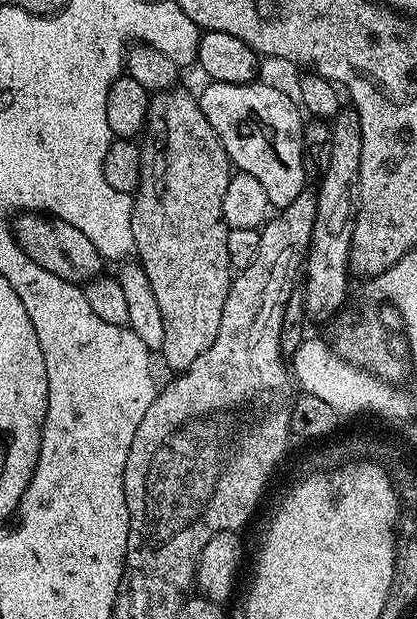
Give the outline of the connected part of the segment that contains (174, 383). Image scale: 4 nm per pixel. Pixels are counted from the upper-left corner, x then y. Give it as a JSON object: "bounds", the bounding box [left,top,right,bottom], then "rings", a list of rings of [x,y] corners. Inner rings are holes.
{"bounds":[125,189,316,567],"rings":[[[306,189],[290,205],[279,208],[259,228],[260,240],[258,241],[258,257],[246,265],[246,269],[239,272],[233,278],[226,305],[222,309],[224,325],[221,327],[220,337],[217,339],[216,346],[211,351],[202,353],[194,365],[190,365],[184,371],[179,372],[172,380],[157,393],[151,396],[150,402],[145,409],[145,416],[135,430],[134,441],[131,442],[130,453],[127,454],[125,469],[125,501],[128,510],[128,540],[126,547],[168,547],[168,553],[174,553],[174,567],[190,567],[192,561],[199,561],[202,557],[202,549],[206,549],[206,541],[214,537],[220,531],[235,531],[236,524],[248,515],[251,510],[256,510],[253,503],[262,503],[264,496],[264,486],[270,483],[274,472],[281,466],[282,460],[289,454],[288,437],[293,434],[291,429],[291,413],[294,400],[294,379],[290,374],[289,364],[286,362],[286,355],[280,352],[280,340],[282,340],[282,321],[284,306],[291,295],[293,288],[297,286],[296,270],[302,267],[302,256],[311,241],[311,231],[314,229],[316,213],[315,194]]]}

